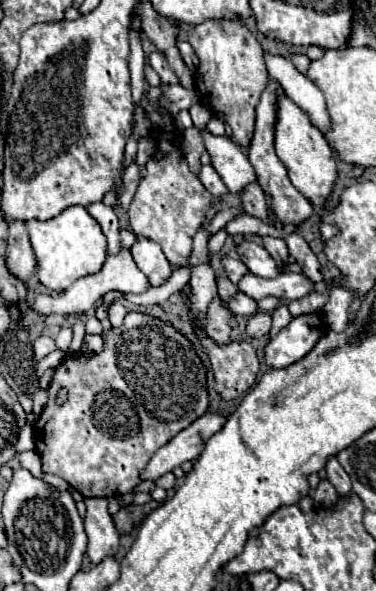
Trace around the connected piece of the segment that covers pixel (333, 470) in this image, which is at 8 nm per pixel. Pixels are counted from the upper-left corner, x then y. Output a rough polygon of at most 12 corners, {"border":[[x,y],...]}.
{"border":[[328,460],[326,472],[340,498],[352,494],[352,484],[338,460]]}

